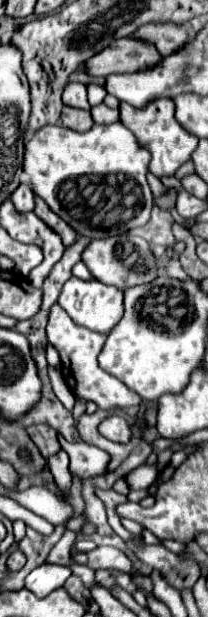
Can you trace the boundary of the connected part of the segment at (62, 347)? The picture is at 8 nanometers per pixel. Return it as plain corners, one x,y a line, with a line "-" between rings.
54,304
50,310
50,318
48,318
48,326
46,326
46,334
50,344
60,352
60,360
62,360
62,374
66,384
70,386
72,394
76,394
80,398
80,402
76,402
74,406
74,418
78,420
82,416
82,412
86,410
86,400
94,400
98,404
98,408
124,408
124,406
138,406
140,398
138,394
130,392
118,378
114,378
112,374
104,372
98,366
98,354
106,342
106,336
98,334
98,332
90,332
88,328
78,328
70,316
66,316
66,310
60,304

